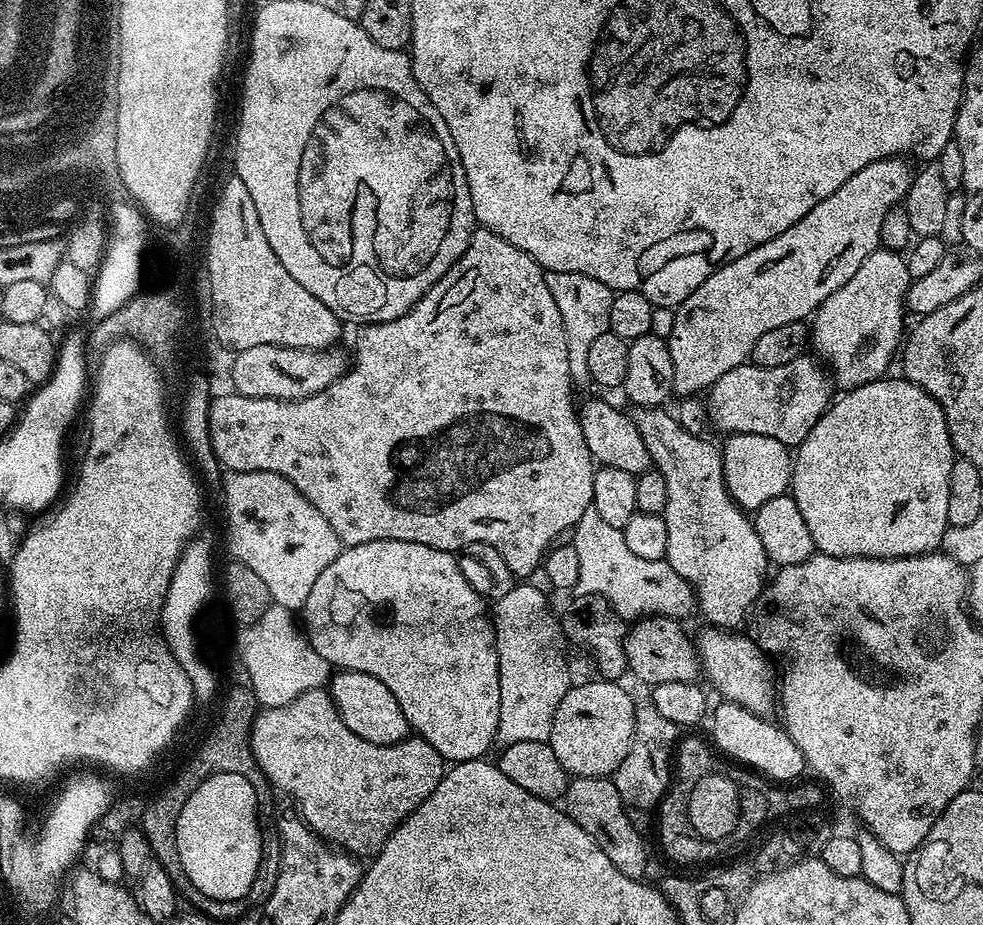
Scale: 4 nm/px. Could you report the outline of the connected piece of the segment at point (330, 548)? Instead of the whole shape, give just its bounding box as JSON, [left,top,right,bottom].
[223,472,342,610]

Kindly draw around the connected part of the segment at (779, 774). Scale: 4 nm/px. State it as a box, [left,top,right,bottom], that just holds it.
[710,702,806,782]

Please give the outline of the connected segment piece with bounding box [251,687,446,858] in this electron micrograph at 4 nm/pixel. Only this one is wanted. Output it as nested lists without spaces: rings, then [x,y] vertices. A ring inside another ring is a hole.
[[[327,687],[306,690],[306,694],[286,706],[261,707],[252,723],[251,741],[256,765],[269,785],[277,793],[285,792],[296,803],[295,811],[325,844],[357,858],[375,858],[396,827],[434,794],[434,786],[442,782],[446,771],[444,757],[425,740],[409,738],[397,744],[375,744],[358,738],[342,722]]]

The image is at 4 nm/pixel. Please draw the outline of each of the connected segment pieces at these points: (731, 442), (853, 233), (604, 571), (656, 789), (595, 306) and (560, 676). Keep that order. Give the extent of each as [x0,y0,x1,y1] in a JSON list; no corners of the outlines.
[[721,432,793,512],[666,158,914,397],[570,506,695,620],[614,702,678,809],[544,272,614,385],[494,582,570,744]]

